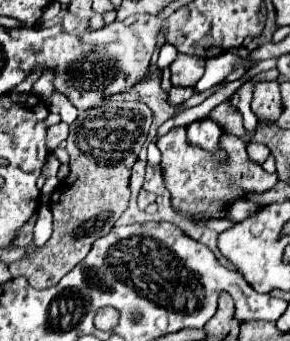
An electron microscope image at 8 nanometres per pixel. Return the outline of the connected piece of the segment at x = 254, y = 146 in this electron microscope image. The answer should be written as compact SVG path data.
M255 141L247 143L247 153L249 153L249 155L251 155L251 159L253 159L253 161L257 161L257 163L263 163L263 161L267 159L267 155L269 155L267 147L263 147L261 143L255 143Z

